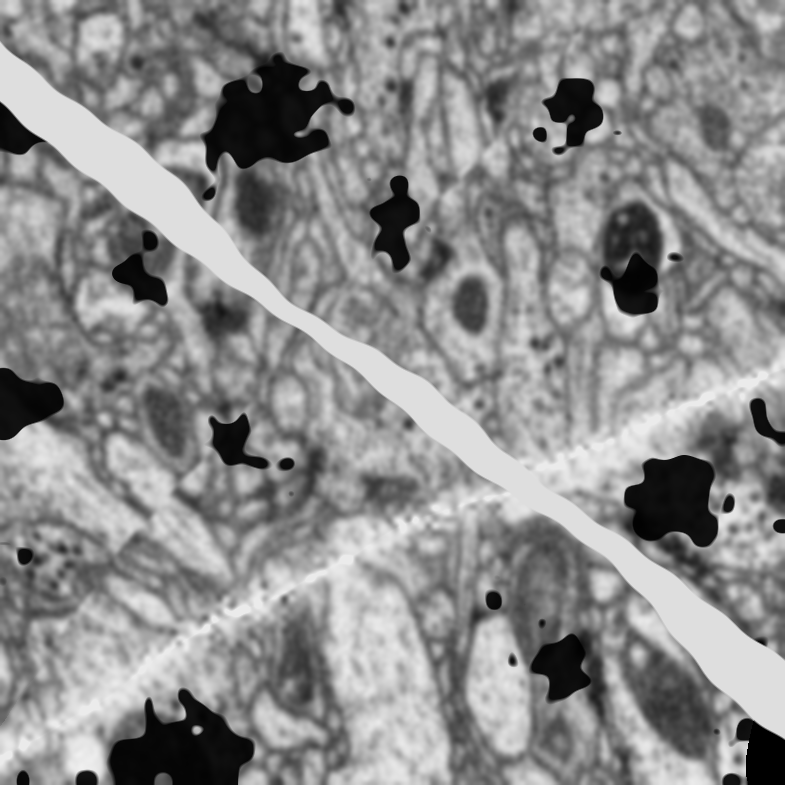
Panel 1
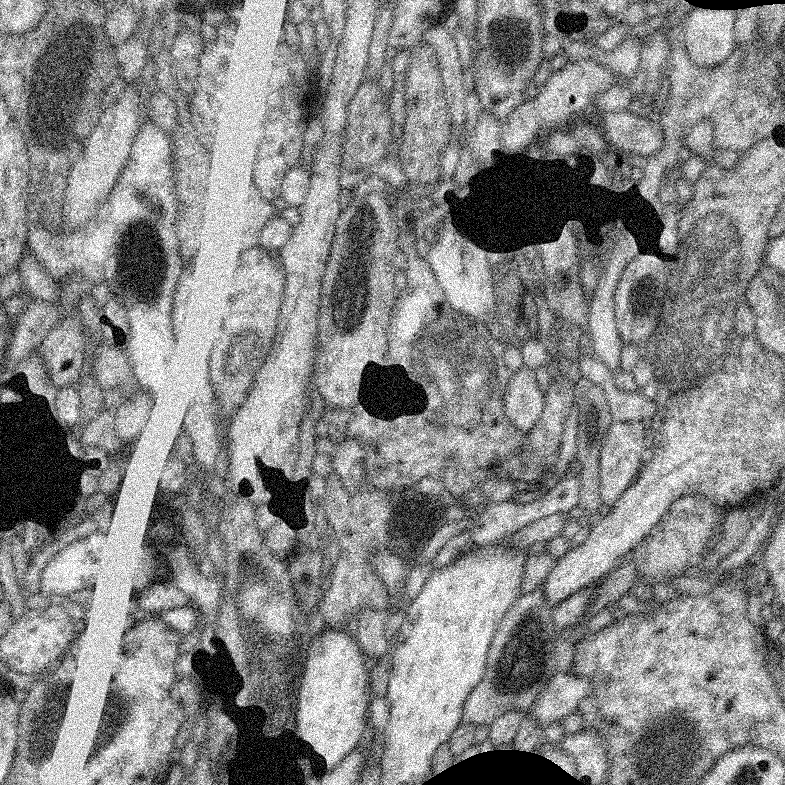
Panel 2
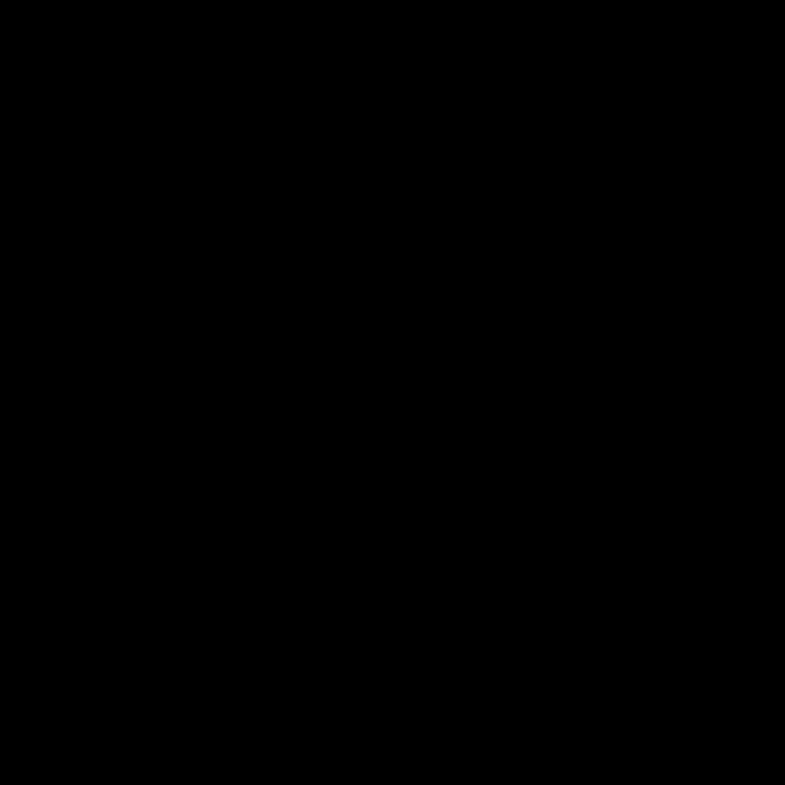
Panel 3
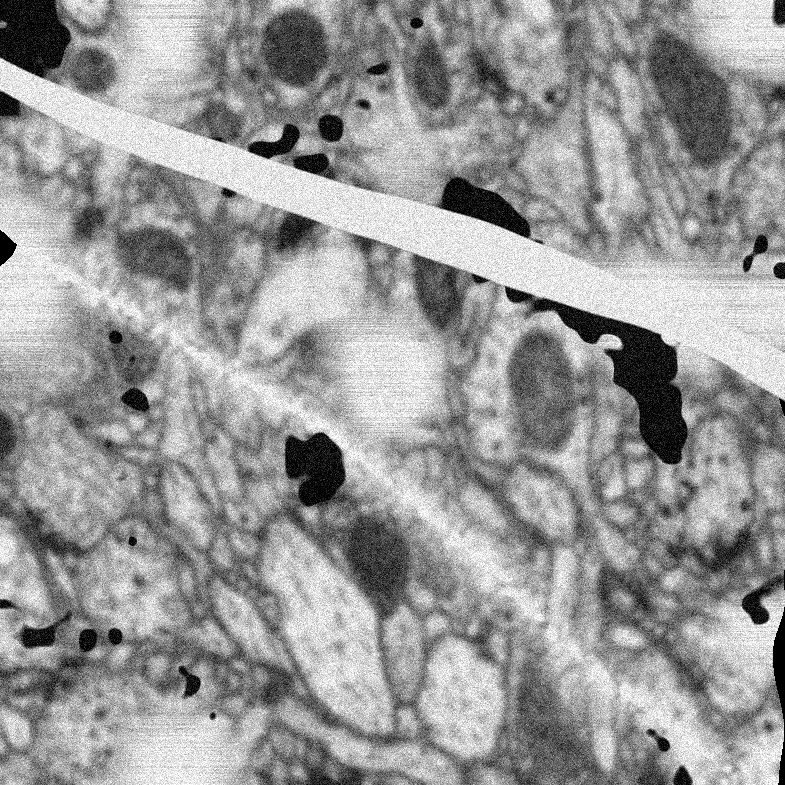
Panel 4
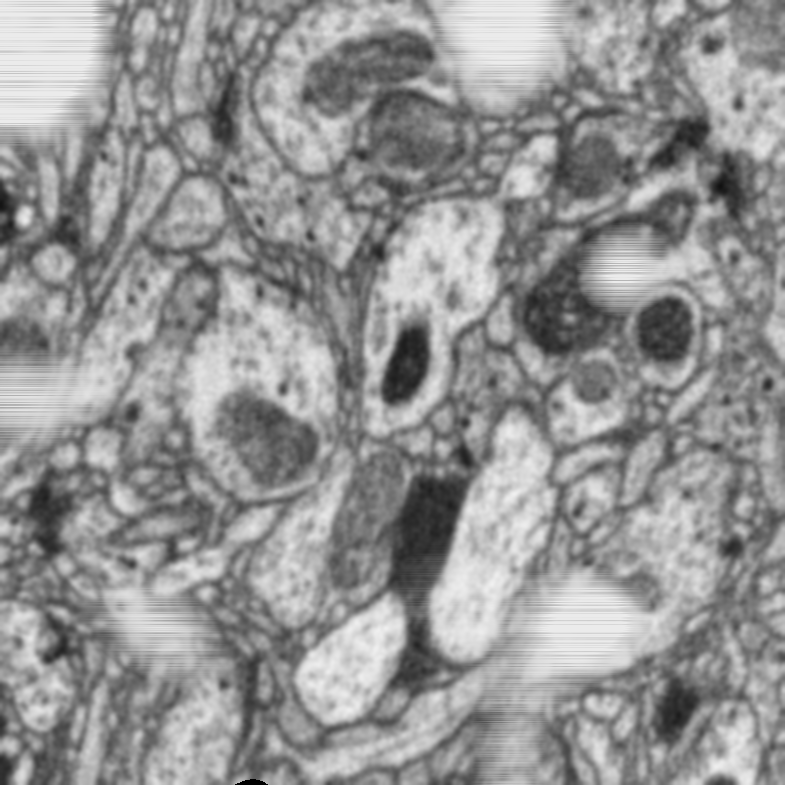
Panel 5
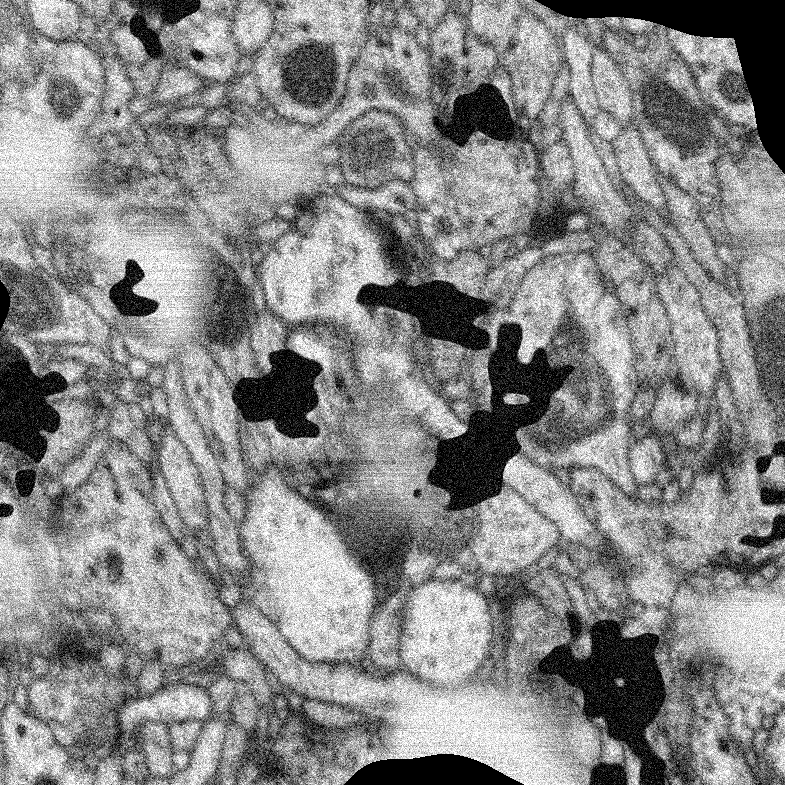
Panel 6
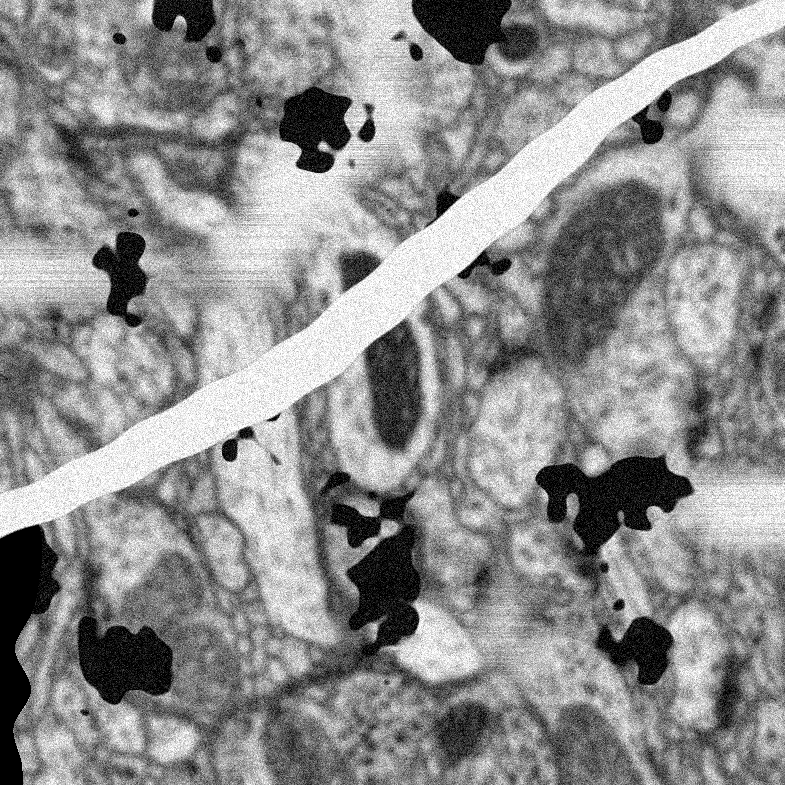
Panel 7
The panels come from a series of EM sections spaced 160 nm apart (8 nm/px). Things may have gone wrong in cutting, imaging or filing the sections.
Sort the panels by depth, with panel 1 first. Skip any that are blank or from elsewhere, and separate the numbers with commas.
1, 2, 4, 6, 5, 7

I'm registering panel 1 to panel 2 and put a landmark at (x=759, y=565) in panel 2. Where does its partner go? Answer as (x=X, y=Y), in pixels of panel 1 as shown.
(x=25, y=613)

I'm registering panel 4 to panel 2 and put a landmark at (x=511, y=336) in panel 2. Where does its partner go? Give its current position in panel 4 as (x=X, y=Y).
(x=265, y=338)

